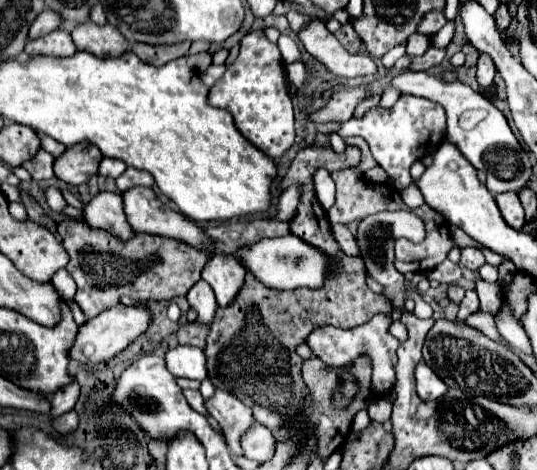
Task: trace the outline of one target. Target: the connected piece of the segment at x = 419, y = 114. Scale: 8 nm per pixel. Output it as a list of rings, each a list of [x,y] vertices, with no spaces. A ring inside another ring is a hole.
[[[403,93],[391,109],[369,109],[363,119],[349,119],[337,133],[343,139],[353,135],[363,137],[369,143],[375,161],[395,179],[395,187],[403,189],[411,183],[409,167],[417,159],[431,155],[445,139],[445,109],[431,99]]]

